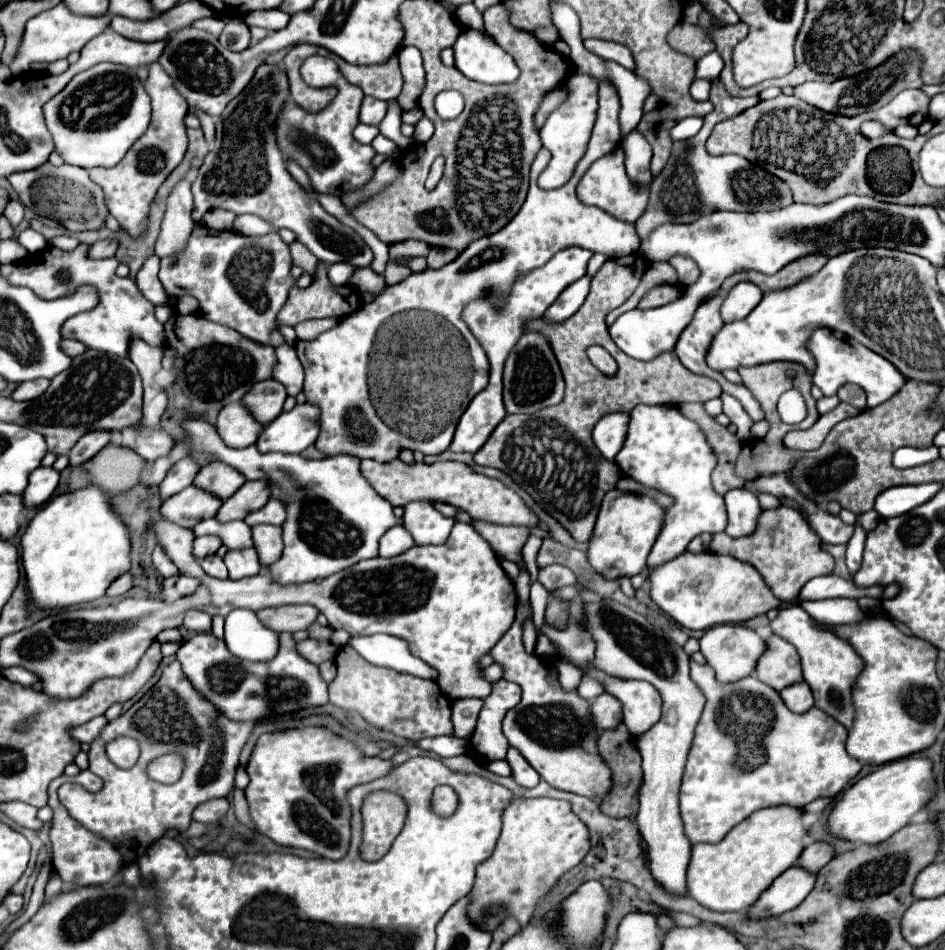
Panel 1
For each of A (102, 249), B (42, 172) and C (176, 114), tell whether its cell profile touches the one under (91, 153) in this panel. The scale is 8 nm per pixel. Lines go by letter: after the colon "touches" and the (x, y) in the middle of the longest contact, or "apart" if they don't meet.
A: apart
B: touches (76, 165)
C: touches (138, 138)

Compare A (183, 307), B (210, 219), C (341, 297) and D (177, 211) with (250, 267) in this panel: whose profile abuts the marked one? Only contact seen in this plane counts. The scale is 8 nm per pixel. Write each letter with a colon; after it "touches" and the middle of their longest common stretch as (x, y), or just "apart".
A: touches (193, 296)
B: touches (214, 229)
C: touches (282, 305)
D: touches (184, 244)

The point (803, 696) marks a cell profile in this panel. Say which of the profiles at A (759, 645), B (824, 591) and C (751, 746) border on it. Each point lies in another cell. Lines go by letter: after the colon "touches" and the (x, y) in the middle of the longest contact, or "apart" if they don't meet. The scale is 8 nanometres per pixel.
A: apart
B: apart
C: touches (789, 709)

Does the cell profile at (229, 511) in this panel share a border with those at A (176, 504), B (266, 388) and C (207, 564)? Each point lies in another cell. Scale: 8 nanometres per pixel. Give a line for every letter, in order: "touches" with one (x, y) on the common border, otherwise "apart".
A: touches (218, 508)
B: apart
C: apart

